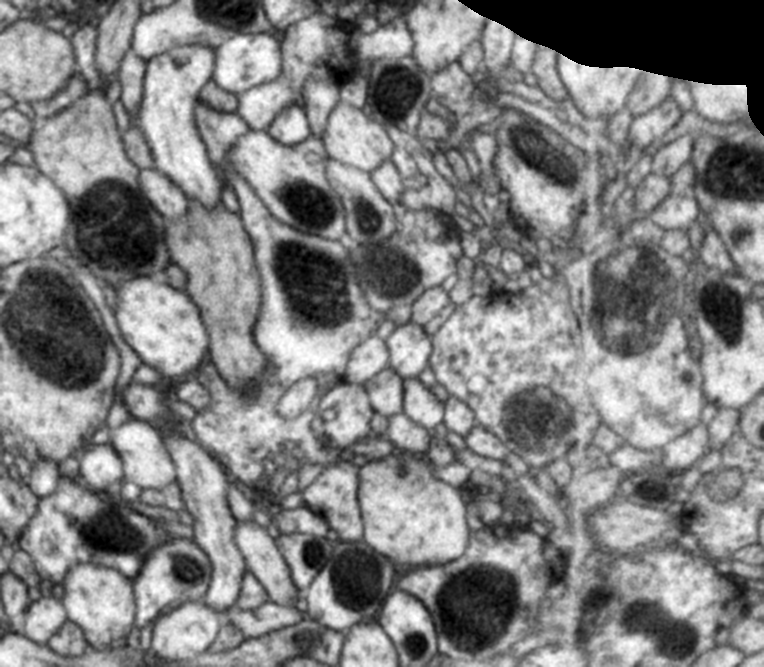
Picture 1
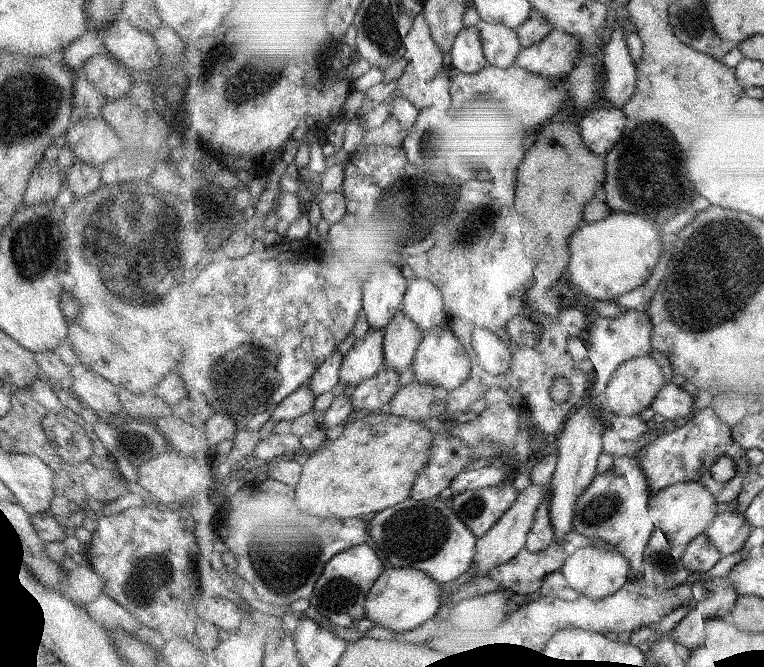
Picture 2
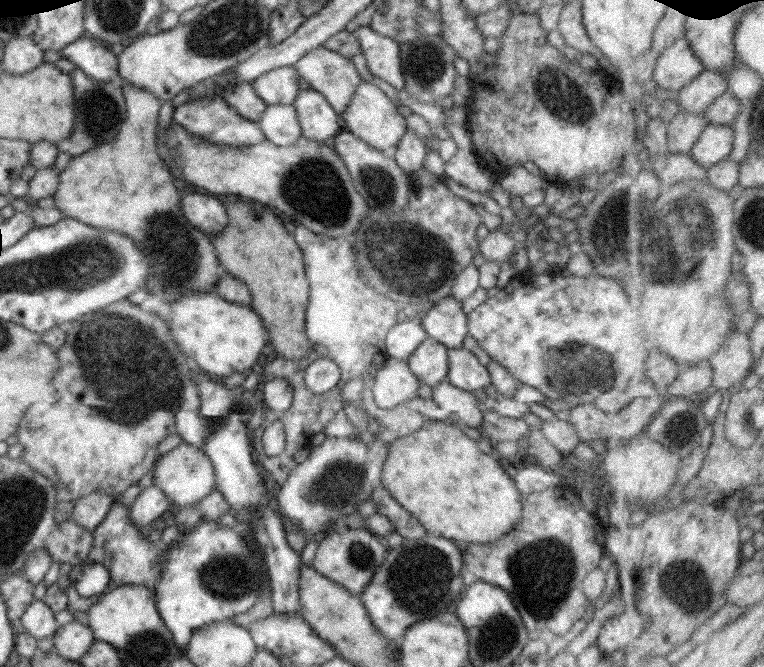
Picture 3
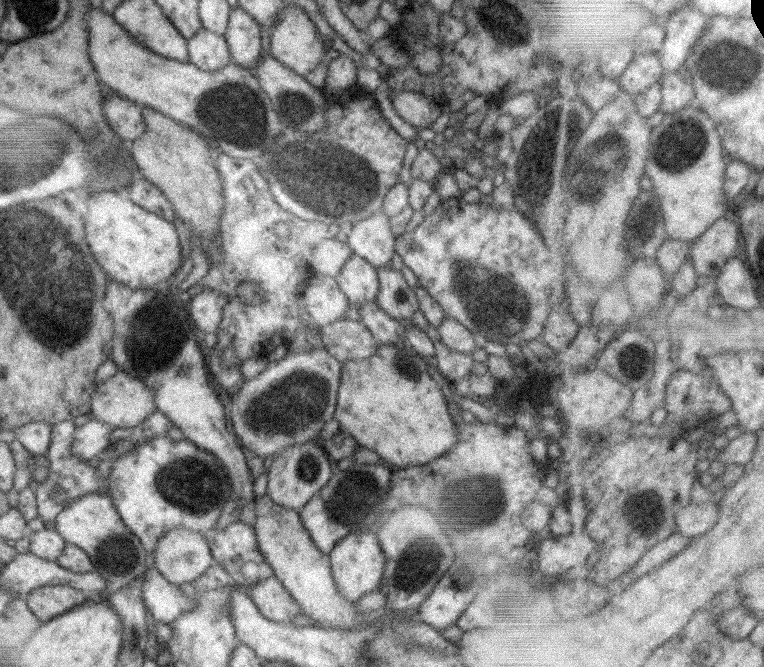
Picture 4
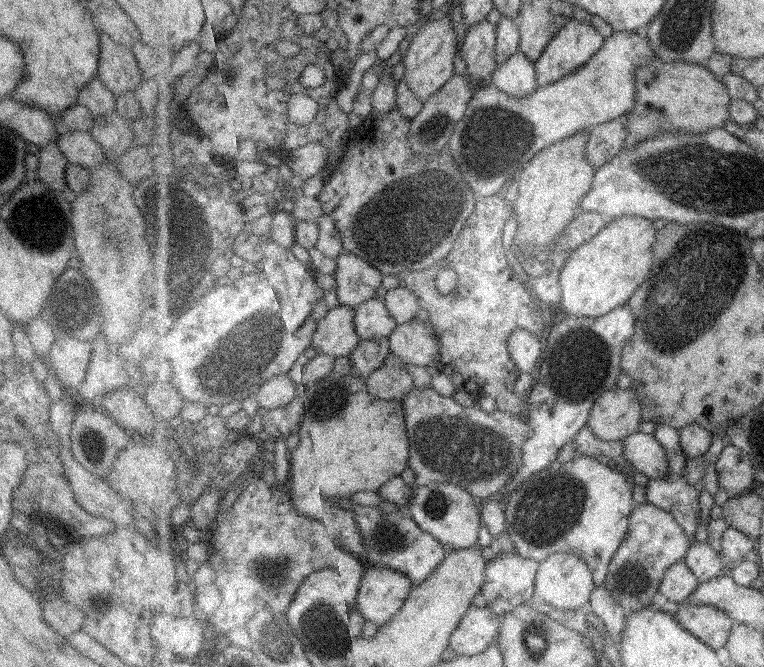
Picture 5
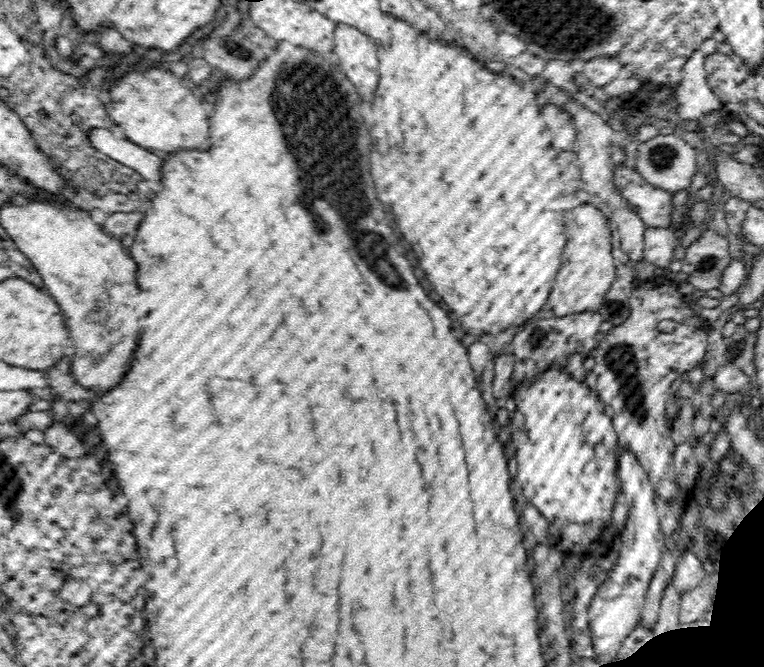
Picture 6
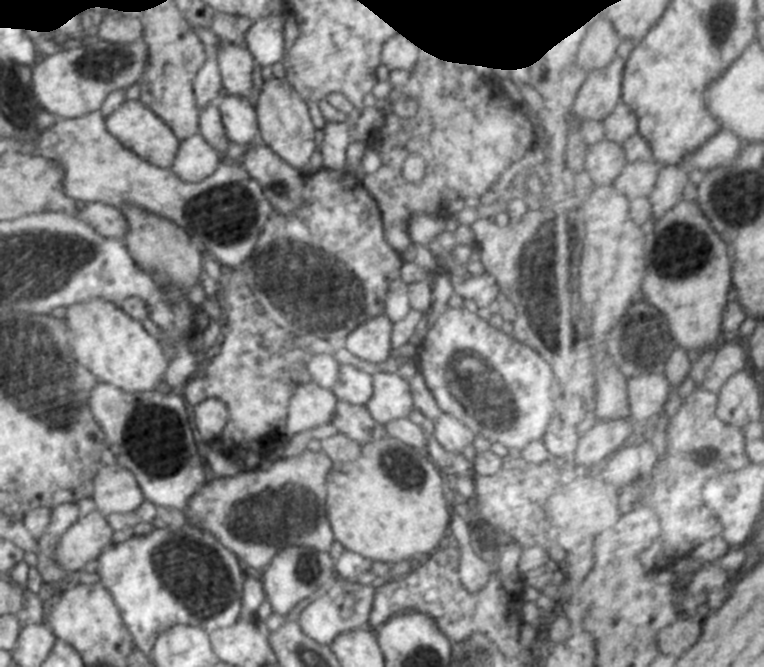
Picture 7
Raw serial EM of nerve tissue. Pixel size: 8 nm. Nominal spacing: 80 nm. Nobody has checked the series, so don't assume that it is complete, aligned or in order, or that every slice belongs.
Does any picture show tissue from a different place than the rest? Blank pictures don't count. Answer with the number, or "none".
6

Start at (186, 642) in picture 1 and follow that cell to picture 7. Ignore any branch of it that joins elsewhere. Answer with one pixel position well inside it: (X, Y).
(181, 651)

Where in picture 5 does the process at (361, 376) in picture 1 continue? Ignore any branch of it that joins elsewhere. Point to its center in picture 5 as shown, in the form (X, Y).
(404, 305)

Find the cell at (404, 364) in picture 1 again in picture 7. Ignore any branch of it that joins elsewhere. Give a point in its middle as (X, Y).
(369, 341)

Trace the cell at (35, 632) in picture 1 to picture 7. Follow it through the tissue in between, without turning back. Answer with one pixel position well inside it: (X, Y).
(32, 643)

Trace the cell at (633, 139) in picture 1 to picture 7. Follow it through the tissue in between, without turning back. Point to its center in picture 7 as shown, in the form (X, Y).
(601, 93)

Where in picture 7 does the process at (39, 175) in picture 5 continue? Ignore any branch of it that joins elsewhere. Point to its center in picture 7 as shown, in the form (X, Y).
(672, 182)

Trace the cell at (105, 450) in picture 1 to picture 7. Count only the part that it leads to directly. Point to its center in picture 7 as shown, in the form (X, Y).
(79, 544)

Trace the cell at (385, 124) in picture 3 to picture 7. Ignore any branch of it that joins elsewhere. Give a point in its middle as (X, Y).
(283, 124)

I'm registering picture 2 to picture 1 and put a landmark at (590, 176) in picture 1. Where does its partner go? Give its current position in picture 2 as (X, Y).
(195, 108)

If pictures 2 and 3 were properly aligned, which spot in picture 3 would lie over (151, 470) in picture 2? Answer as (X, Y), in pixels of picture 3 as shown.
(669, 461)

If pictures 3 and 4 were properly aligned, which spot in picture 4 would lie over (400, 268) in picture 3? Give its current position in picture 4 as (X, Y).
(324, 188)

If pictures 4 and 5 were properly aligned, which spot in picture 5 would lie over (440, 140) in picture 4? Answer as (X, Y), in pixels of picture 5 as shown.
(288, 187)

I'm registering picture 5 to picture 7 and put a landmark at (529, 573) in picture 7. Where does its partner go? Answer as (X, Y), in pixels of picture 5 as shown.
(210, 535)

